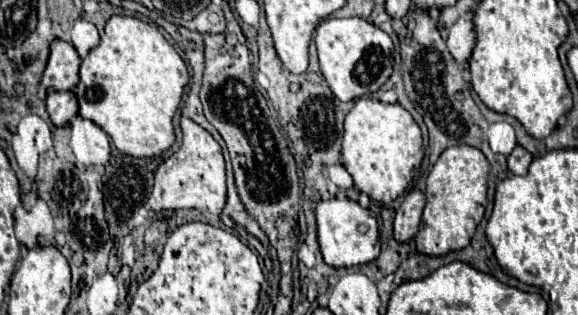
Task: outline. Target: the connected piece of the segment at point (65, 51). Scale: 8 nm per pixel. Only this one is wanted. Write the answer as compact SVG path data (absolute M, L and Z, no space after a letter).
M54 40L50 44L48 64L42 76L42 86L48 90L72 90L78 84L80 56L66 40Z

